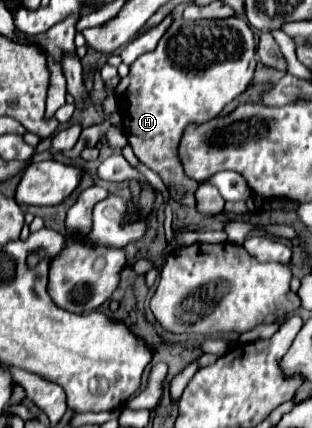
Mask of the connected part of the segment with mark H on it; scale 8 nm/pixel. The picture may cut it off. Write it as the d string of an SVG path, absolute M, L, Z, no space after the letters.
M177 17L165 35L161 37L155 51L139 57L125 79L121 79L115 89L121 123L127 135L129 145L137 159L159 173L163 183L169 189L169 195L185 207L195 203L195 191L199 187L197 181L191 181L183 169L179 169L179 161L175 161L175 145L179 143L179 133L189 123L207 123L215 119L227 103L231 103L237 95L241 95L253 79L255 71L255 37L253 29L247 25L243 17L227 17L227 19L201 19L201 21L185 21Z

